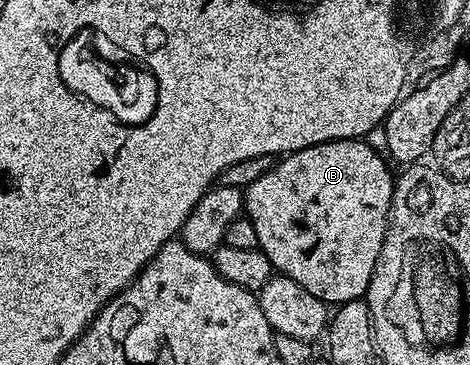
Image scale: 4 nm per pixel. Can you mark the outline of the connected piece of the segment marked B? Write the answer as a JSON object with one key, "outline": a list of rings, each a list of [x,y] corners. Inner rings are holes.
{"outline":[[[363,138],[358,140],[330,140],[324,144],[310,144],[308,148],[288,152],[282,158],[276,159],[272,163],[271,169],[265,174],[261,174],[261,178],[257,178],[243,192],[246,219],[253,222],[253,226],[257,230],[258,249],[268,256],[272,269],[278,275],[288,276],[293,282],[299,283],[309,294],[315,295],[317,299],[328,306],[338,306],[350,300],[366,297],[367,287],[373,278],[373,270],[377,266],[377,258],[381,254],[381,246],[385,242],[387,220],[391,216],[391,199],[395,193],[396,177],[393,172],[391,176],[390,166],[392,167],[385,159],[384,153],[369,146]]]}

